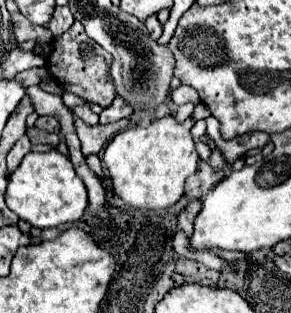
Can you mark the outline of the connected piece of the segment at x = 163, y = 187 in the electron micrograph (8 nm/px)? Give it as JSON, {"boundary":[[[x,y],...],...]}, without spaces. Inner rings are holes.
{"boundary":[[[164,117],[164,119],[156,119],[148,125],[136,125],[136,127],[120,131],[110,141],[110,145],[106,147],[104,157],[102,157],[102,163],[108,169],[108,177],[110,177],[114,195],[118,195],[130,207],[152,209],[152,211],[168,209],[170,205],[180,201],[180,197],[184,195],[184,183],[196,171],[196,165],[198,165],[198,153],[196,153],[192,135],[190,135],[192,125],[194,125],[192,117],[186,119],[184,123],[178,123],[174,117]]]}

